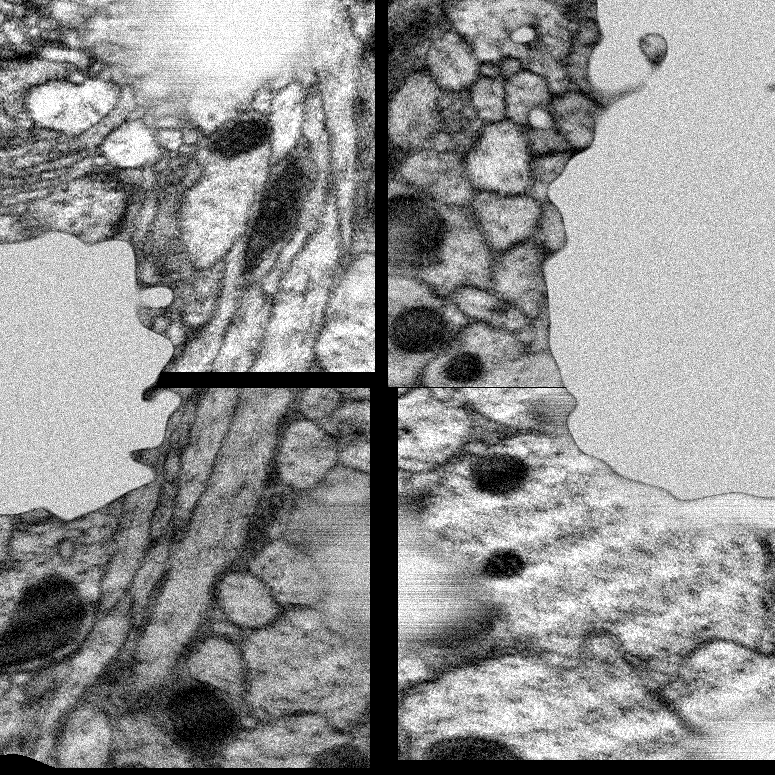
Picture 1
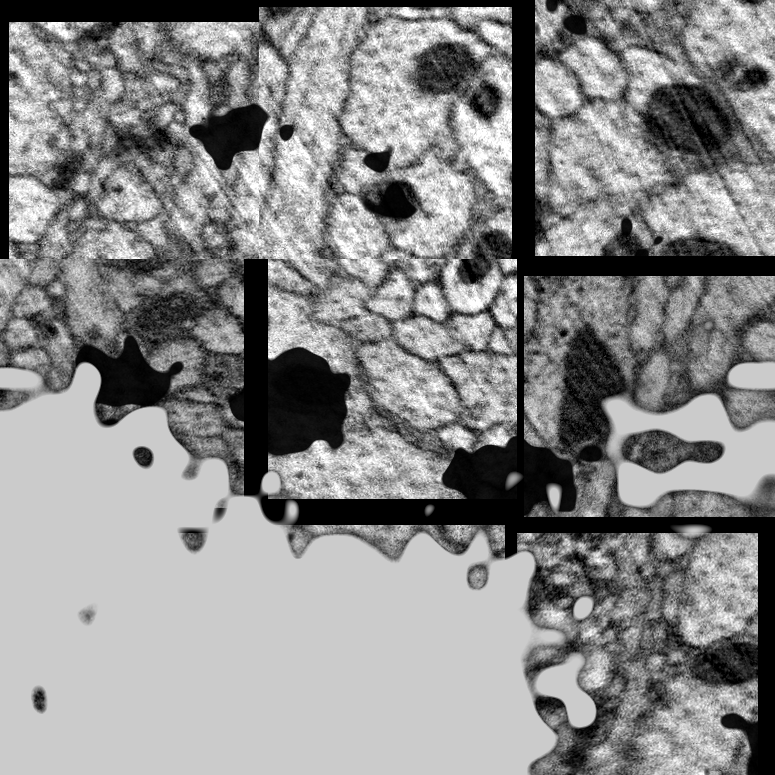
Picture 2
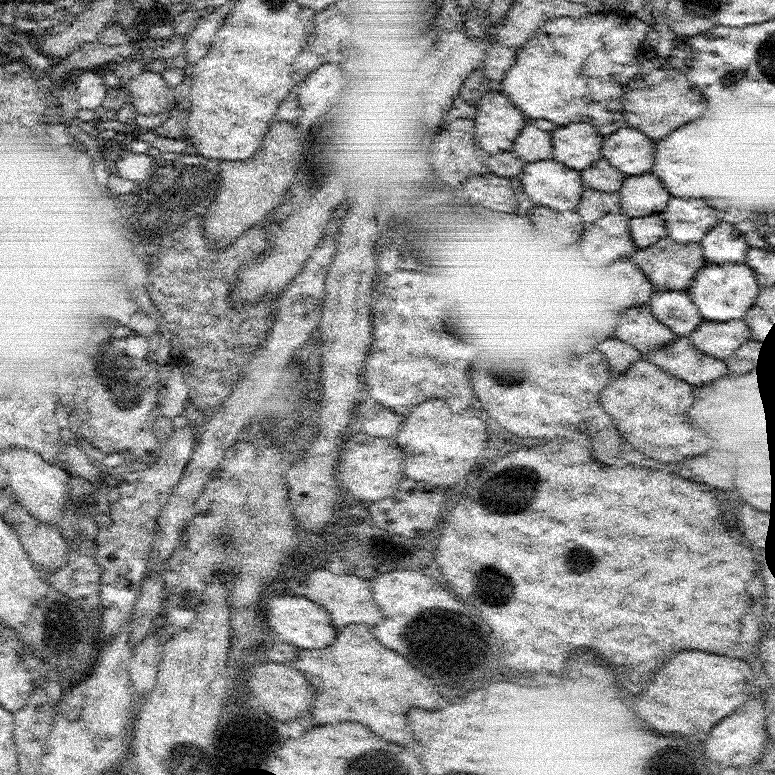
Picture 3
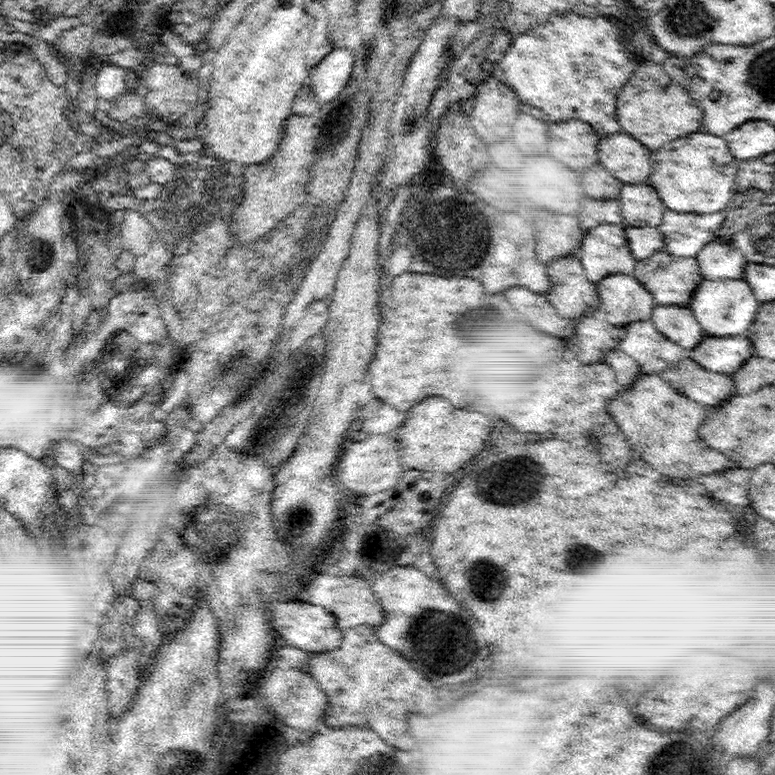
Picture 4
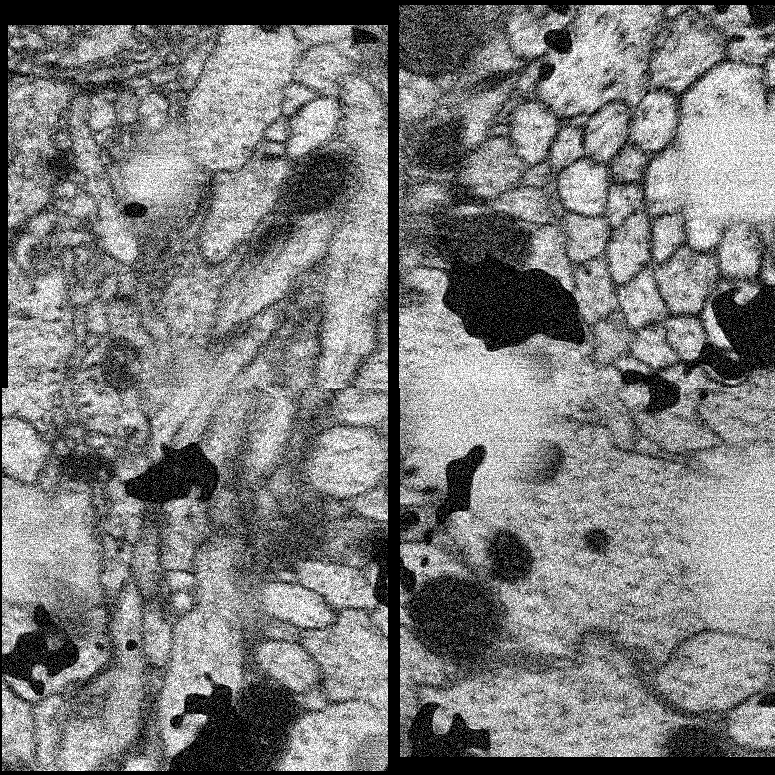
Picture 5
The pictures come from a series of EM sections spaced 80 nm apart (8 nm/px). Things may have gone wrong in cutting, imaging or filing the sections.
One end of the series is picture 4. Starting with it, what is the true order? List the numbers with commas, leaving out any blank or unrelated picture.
4, 3, 5, 1, 2

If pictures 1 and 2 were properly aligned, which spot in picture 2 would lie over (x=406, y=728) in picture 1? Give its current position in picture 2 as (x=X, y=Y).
(x=654, y=228)

